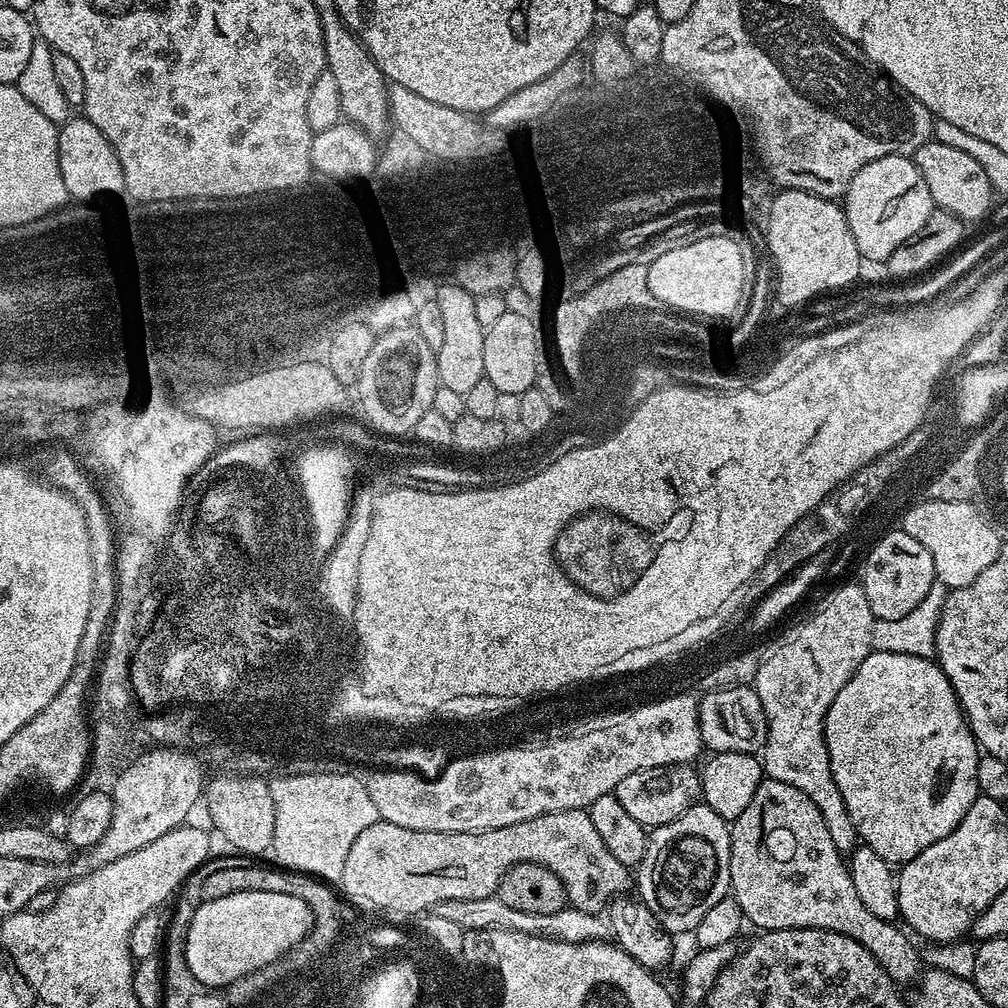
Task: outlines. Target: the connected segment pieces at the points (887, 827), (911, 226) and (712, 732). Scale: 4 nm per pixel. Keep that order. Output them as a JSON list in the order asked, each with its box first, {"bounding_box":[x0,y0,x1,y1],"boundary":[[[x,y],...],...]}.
[{"bounding_box":[824,652,982,866],"boundary":[[[873,652],[838,690],[824,719],[824,741],[830,770],[846,802],[857,837],[874,854],[893,866],[912,860],[938,838],[946,838],[976,801],[976,771],[982,752],[972,732],[954,686],[935,659],[914,654]]]},{"bounding_box":[843,156,934,262],"boundary":[[[883,156],[858,170],[843,193],[844,216],[854,234],[856,249],[865,261],[883,262],[922,226],[934,210],[930,186],[916,169],[915,159],[906,156]]]},{"bounding_box":[698,687,768,753],"boundary":[[[755,687],[724,688],[705,691],[698,700],[700,743],[709,753],[751,752],[759,753],[768,737],[766,710],[762,710],[762,698]]]}]

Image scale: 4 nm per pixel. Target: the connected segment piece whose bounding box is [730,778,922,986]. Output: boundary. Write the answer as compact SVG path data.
M767 778L761 780L746 810L742 810L742 814L731 821L730 831L730 895L738 902L749 925L752 923L756 930L765 932L791 928L821 928L827 932L837 932L866 946L866 950L874 954L884 973L897 985L905 986L911 980L912 983L919 981L922 975L920 952L912 945L913 937L899 923L874 918L874 914L870 914L870 910L862 906L862 898L858 898L858 890L854 890L845 857L834 846L830 830L826 830L826 822L822 822L822 814L818 814L818 806L814 806L814 802L810 802L810 798L806 798L806 794L798 790L798 786Z

